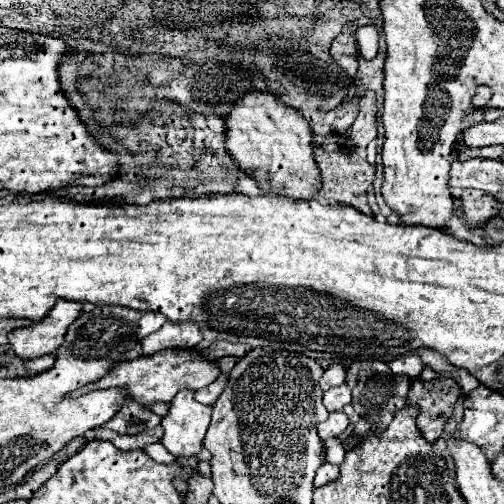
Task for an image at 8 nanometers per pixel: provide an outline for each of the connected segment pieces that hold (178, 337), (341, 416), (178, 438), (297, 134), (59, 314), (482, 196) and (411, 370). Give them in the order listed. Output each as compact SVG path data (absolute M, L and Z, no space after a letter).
M163 324L157 332L139 340L143 348L143 356L151 356L165 348L197 348L203 332L197 324Z
M333 412L329 414L329 418L321 424L317 424L317 434L321 436L321 440L327 440L327 438L335 438L339 436L349 424L349 418L345 412Z
M181 390L173 398L169 414L161 422L165 430L161 444L173 456L197 456L197 452L203 448L203 438L209 428L213 408L195 402L193 396L195 392Z
M251 92L231 108L225 126L227 152L239 170L255 178L263 192L267 192L269 184L273 194L295 200L311 200L317 194L317 188L321 188L321 172L317 172L317 162L313 160L313 132L295 108L285 106L277 96Z
M57 300L57 304L41 322L29 328L17 328L9 334L13 352L23 360L31 360L55 352L61 346L61 340L65 338L69 324L73 324L73 320L81 316L81 312L83 312L83 304Z
M461 190L457 198L461 200L461 210L465 214L467 224L473 228L483 228L483 224L497 216L501 208L497 198L483 190Z
M409 354L409 356L401 356L401 358L395 358L393 362L389 362L389 368L391 368L395 374L403 374L403 376L415 378L415 376L421 374L423 364L421 364L419 356Z

